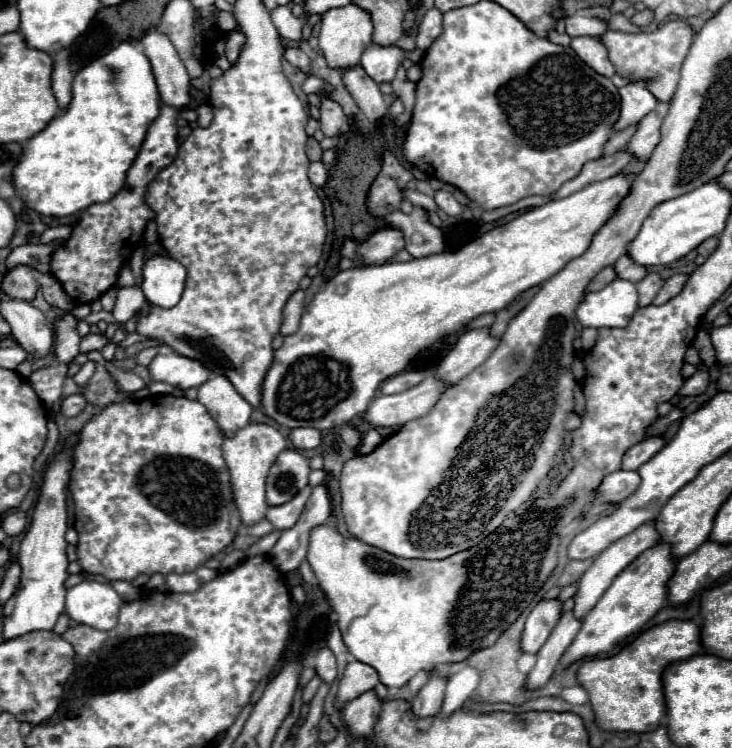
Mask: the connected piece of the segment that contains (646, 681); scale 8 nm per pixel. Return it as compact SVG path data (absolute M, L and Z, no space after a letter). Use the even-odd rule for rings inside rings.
M668 620L644 630L618 654L590 658L578 668L578 682L588 692L596 724L608 732L652 732L666 714L662 670L666 664L686 660L702 650L700 626L690 620Z

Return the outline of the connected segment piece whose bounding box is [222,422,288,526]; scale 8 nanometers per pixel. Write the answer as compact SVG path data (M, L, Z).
M252 422L246 428L240 428L234 436L224 440L222 450L224 450L228 470L230 470L230 482L234 486L234 502L240 510L244 526L252 526L264 518L268 510L266 496L264 496L266 476L268 476L272 462L286 446L288 446L286 438L274 426L262 424L262 422Z

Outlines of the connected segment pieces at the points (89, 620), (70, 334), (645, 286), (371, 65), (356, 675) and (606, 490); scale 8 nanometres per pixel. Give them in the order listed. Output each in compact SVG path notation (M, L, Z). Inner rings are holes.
M84 580L72 586L66 594L66 614L78 624L96 630L112 630L118 622L122 598L110 582Z
M66 312L62 318L58 318L56 322L52 322L52 330L56 336L56 344L54 344L54 354L58 362L72 362L80 350L80 336L76 332L78 320L74 318L72 312Z
M650 272L650 274L646 274L644 280L640 280L640 282L636 284L636 288L638 288L638 306L640 306L640 308L652 304L652 300L654 300L654 296L658 294L662 282L664 282L664 280L662 280L658 274Z
M370 44L364 50L360 64L366 70L366 74L372 76L376 82L392 82L402 60L410 58L414 64L420 64L424 54L425 52L419 49L404 50L396 44L390 44L390 46Z
M354 660L346 666L346 672L340 680L340 688L338 688L338 696L336 696L336 704L338 706L344 706L346 702L350 702L352 698L360 696L364 690L372 690L376 684L380 682L378 678L378 672L360 662L360 660Z
M618 470L608 474L600 484L600 500L604 502L622 502L640 486L640 474L634 470Z

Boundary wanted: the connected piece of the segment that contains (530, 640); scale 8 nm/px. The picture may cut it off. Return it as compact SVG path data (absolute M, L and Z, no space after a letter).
M558 598L538 602L526 618L522 634L522 652L538 652L548 640L562 614L562 602Z

